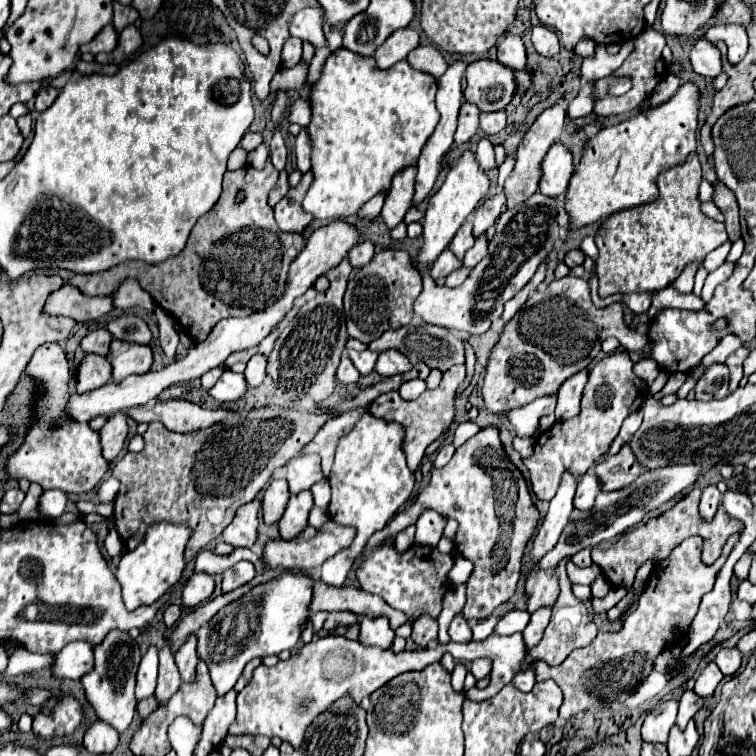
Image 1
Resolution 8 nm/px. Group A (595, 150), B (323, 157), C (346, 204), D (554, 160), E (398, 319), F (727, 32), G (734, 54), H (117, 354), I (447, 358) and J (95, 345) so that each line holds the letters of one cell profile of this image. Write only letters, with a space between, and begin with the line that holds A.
A
B C
D
E
F G
H
I
J

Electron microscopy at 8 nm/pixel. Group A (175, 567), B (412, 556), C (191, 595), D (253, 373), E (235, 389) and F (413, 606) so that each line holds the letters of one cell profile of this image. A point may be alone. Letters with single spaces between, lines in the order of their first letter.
A
B F
C
D
E

